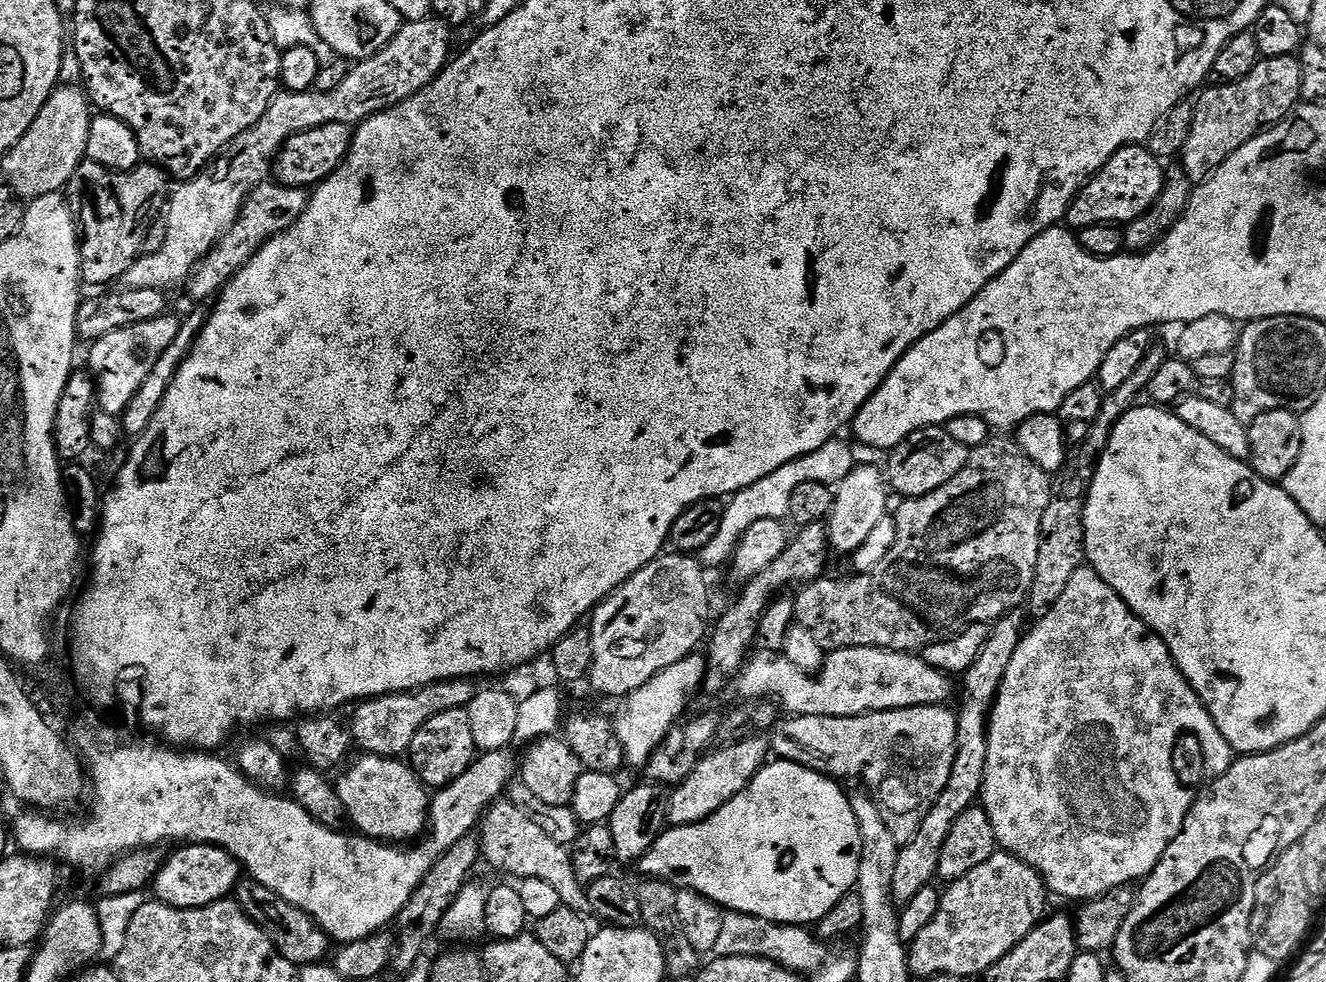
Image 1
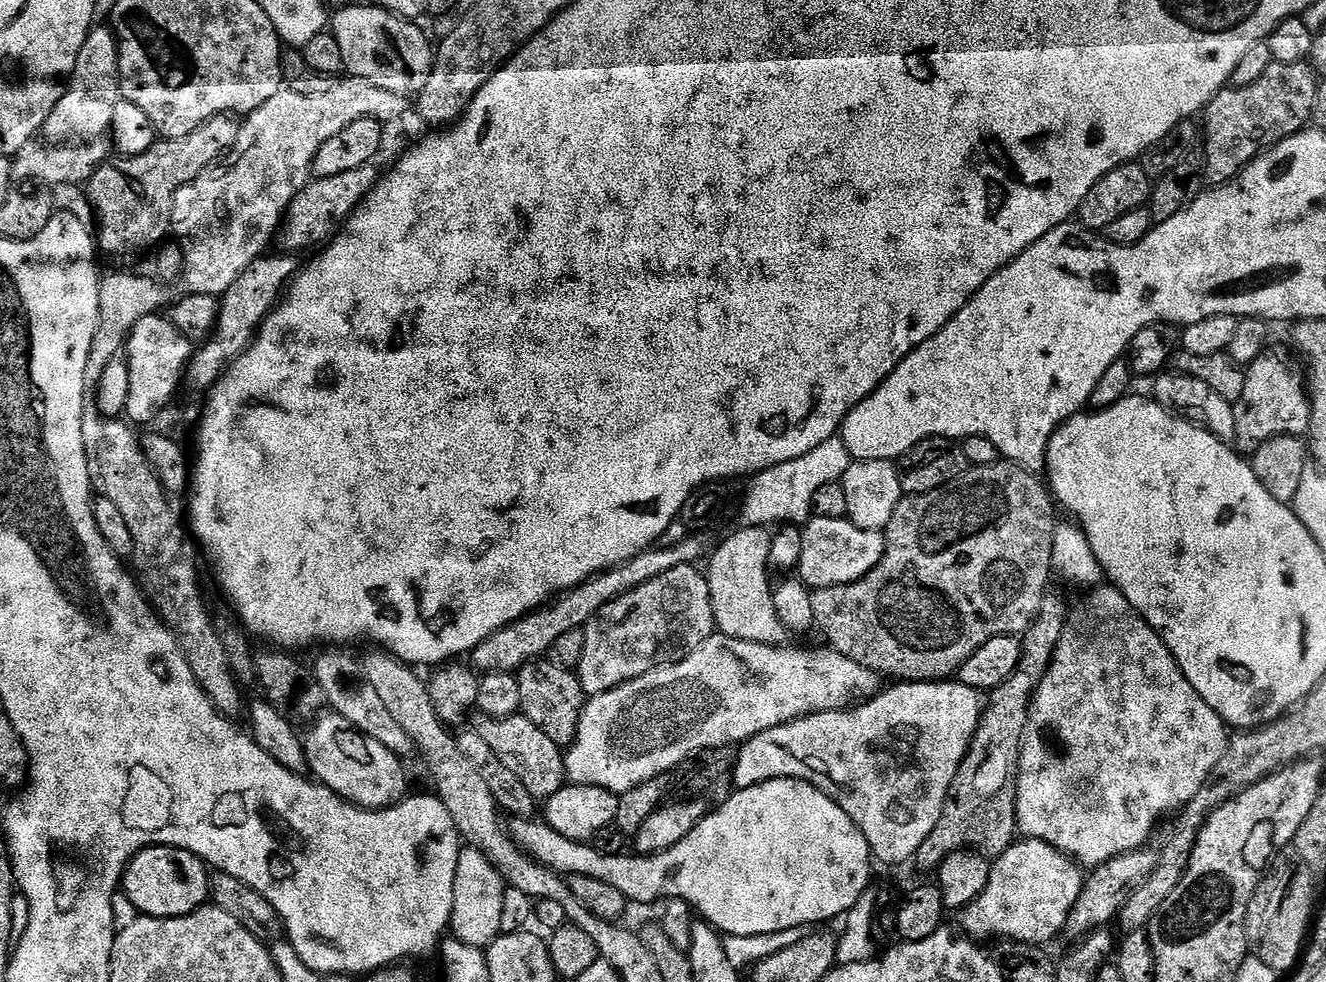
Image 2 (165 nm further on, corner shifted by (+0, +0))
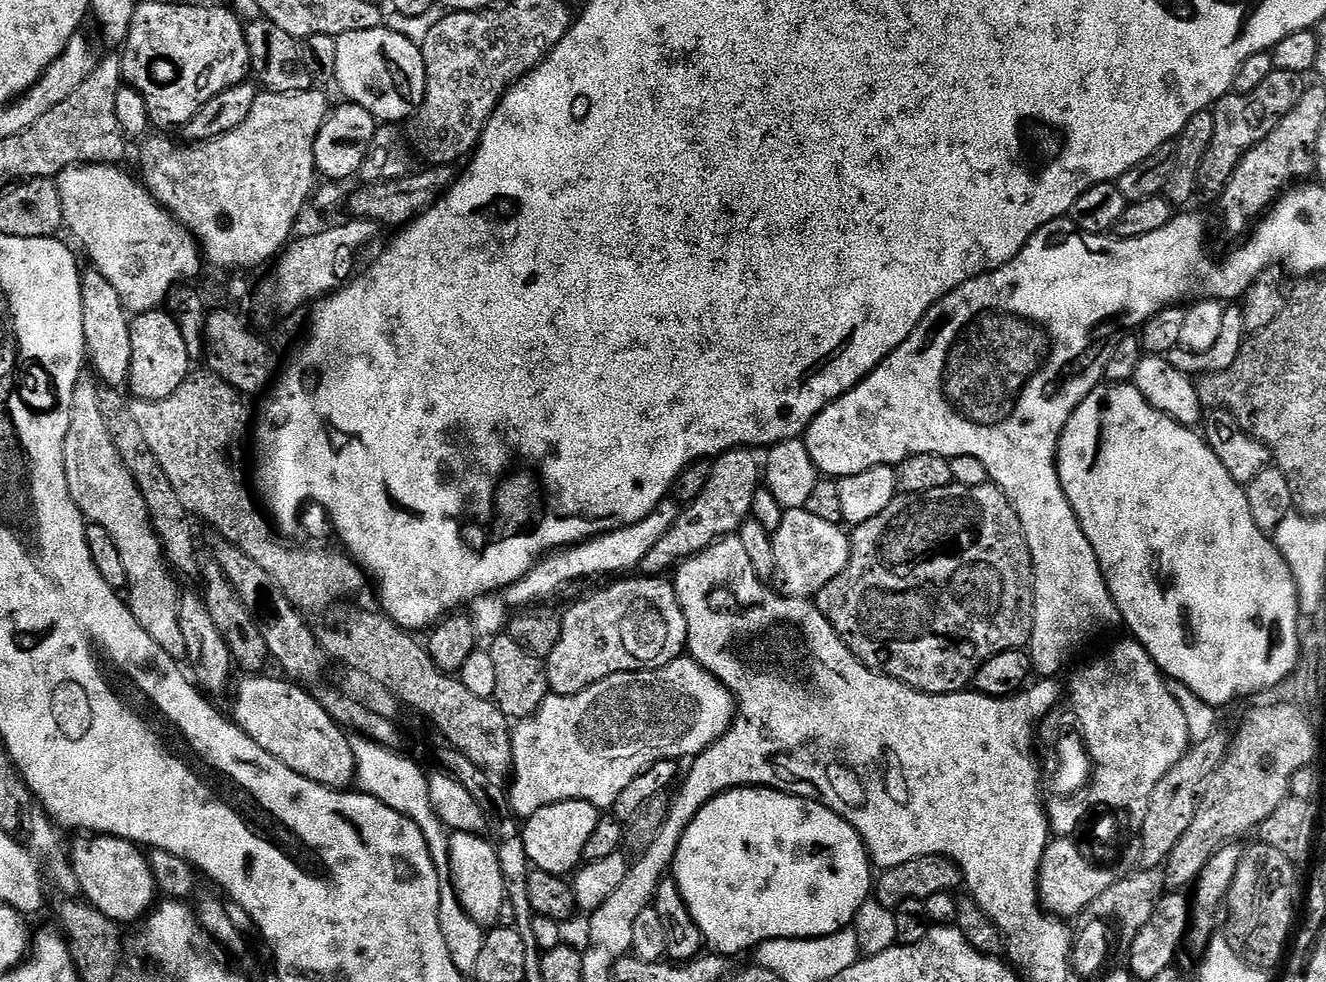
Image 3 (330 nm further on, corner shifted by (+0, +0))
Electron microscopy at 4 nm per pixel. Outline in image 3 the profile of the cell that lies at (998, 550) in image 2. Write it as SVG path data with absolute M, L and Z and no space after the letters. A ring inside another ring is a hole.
M995 482L978 484L973 488L954 483L942 490L901 495L888 509L882 510L877 517L870 518L862 525L864 537L855 543L851 564L842 575L834 578L834 582L827 584L818 593L820 609L837 629L843 630L849 637L861 636L866 643L873 644L876 648L884 648L885 658L892 663L891 671L905 684L933 694L965 691L975 681L980 668L987 660L1015 648L1023 649L1024 643L1033 639L1034 629L1038 624L1038 612L1036 616L1036 608L1032 605L1036 600L1035 594L1032 593L1032 548L1028 545L1024 524L1016 517L1011 503L1013 504L1013 501L1009 493Z

